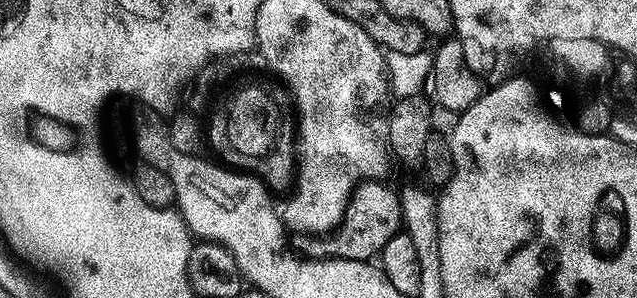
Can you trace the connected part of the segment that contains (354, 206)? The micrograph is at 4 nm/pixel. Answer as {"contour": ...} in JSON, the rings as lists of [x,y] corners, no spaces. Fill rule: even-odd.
{"contour":[[[366,180],[358,184],[349,200],[341,225],[328,239],[304,238],[300,252],[306,258],[339,258],[347,260],[363,260],[368,262],[376,258],[391,237],[400,234],[403,227],[400,196],[396,190],[385,186],[378,180]]]}

